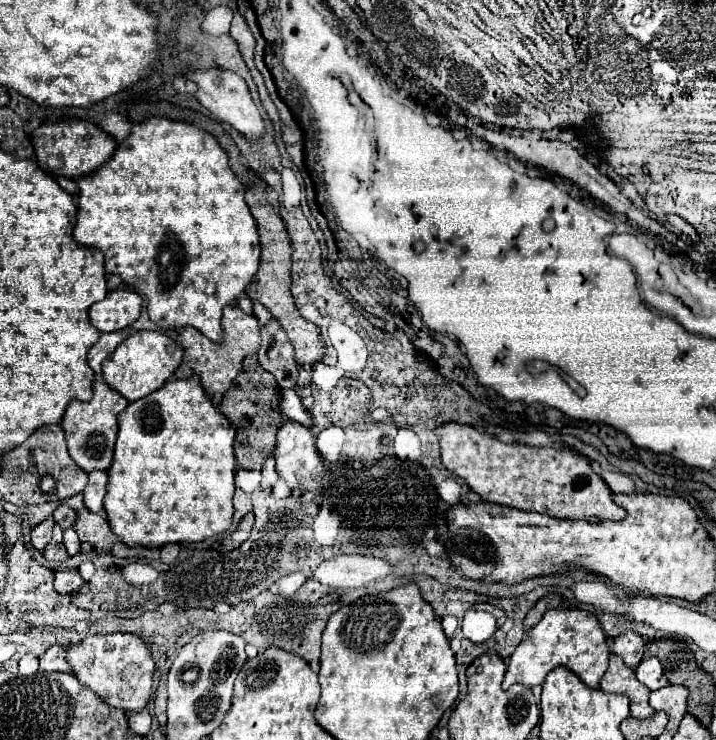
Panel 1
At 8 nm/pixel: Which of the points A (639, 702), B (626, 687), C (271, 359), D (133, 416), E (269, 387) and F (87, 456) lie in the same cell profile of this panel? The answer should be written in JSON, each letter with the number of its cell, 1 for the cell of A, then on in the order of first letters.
{"A":1,"B":1,"C":2,"D":3,"E":4,"F":5}

